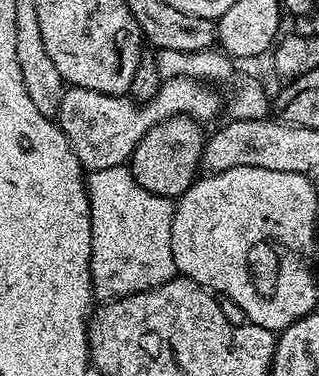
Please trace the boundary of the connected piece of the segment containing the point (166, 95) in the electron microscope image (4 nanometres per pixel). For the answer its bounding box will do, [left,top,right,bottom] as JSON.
[59,77,223,170]

